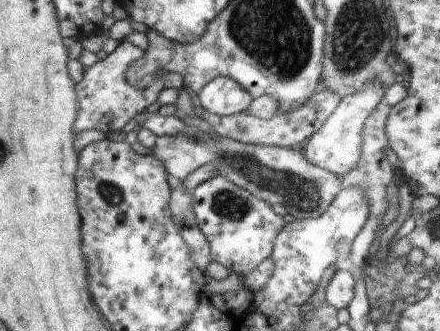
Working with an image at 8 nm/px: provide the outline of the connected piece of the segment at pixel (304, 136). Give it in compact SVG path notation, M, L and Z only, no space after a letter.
M319 81L315 94L311 94L309 102L305 102L303 106L287 112L287 114L277 114L269 120L263 120L256 116L247 114L247 111L227 116L217 116L212 112L201 109L198 107L200 118L209 122L209 130L219 136L226 136L235 140L235 142L241 142L241 144L260 144L263 146L278 146L279 148L291 148L291 150L301 151L304 144L325 124L325 120L329 118L330 114L333 114L333 110L337 108L337 104L341 96L331 92L331 90L325 90L323 82Z

